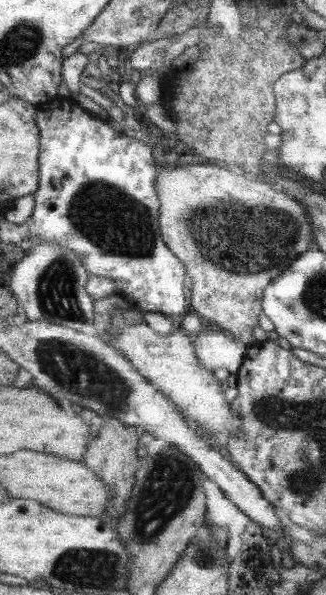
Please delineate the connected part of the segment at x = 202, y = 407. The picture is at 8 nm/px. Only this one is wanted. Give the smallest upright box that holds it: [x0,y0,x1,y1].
[107,322,239,444]

